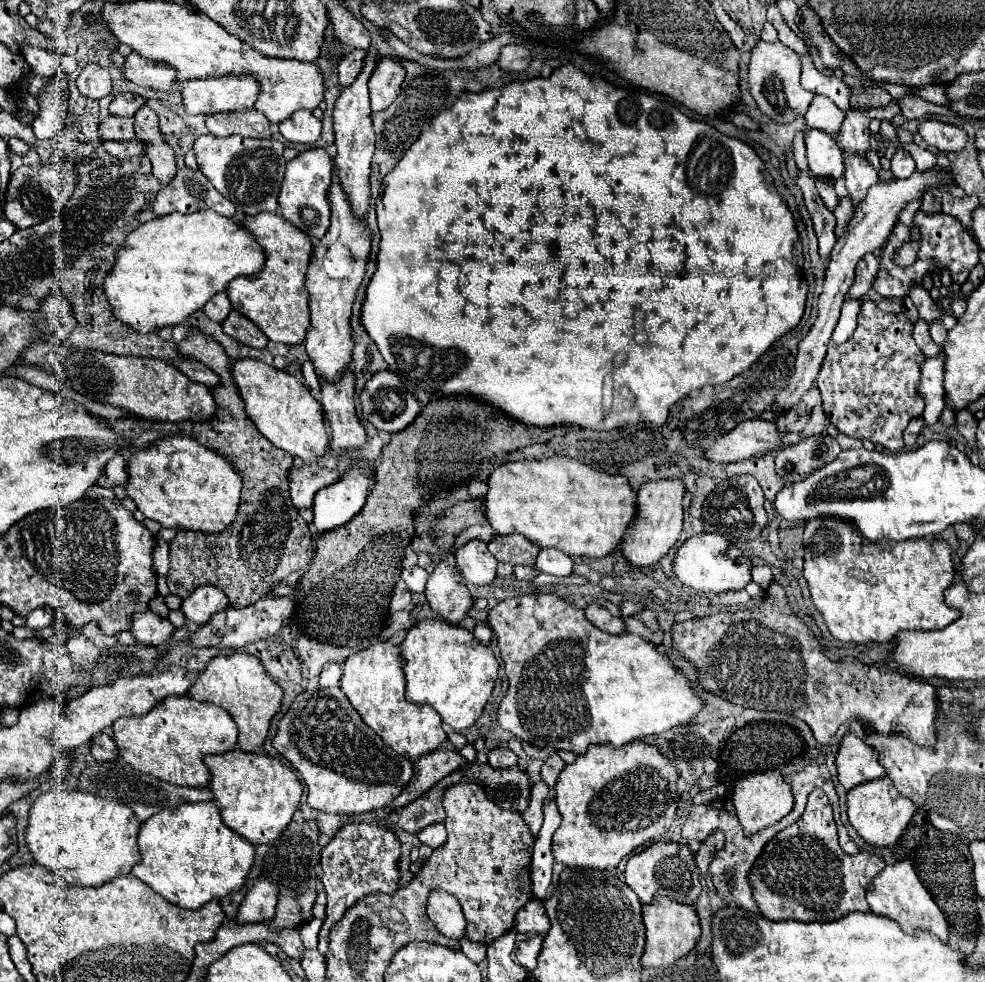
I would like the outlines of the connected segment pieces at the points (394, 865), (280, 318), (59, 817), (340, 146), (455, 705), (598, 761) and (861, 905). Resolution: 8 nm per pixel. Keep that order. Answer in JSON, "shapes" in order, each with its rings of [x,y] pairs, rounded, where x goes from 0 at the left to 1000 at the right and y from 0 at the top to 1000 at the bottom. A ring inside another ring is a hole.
{"shapes":[[[[353,838],[343,844],[339,854],[325,869],[325,881],[329,887],[327,899],[333,911],[331,936],[323,952],[325,970],[333,968],[333,960],[335,960],[333,950],[353,924],[357,924],[363,915],[368,915],[374,909],[386,907],[398,911],[404,905],[404,897],[406,897],[404,877],[406,877],[406,856],[396,844],[376,838]]],[[[262,217],[260,221],[250,221],[248,231],[258,237],[262,247],[268,252],[270,268],[264,278],[242,282],[231,290],[231,302],[236,313],[248,323],[256,325],[264,337],[278,349],[303,351],[309,347],[315,333],[315,313],[313,296],[309,290],[313,266],[317,262],[317,245],[311,237],[301,233],[294,225],[282,217]]],[[[55,803],[55,805],[43,808],[35,816],[30,824],[30,838],[26,844],[26,858],[35,877],[45,881],[59,893],[63,893],[67,899],[81,901],[81,903],[99,903],[118,893],[130,891],[134,883],[142,877],[142,867],[138,858],[140,844],[142,844],[142,836],[130,820],[124,820],[116,814],[108,814],[95,808]]],[[[374,50],[374,58],[370,64],[368,74],[363,80],[351,89],[341,107],[339,107],[339,135],[341,135],[341,160],[339,168],[343,172],[343,184],[355,205],[357,217],[363,221],[372,221],[374,209],[376,209],[376,164],[380,158],[380,131],[378,131],[378,113],[376,113],[376,103],[374,103],[374,78],[376,72],[382,68],[382,52]]],[[[430,630],[414,643],[406,661],[412,671],[410,685],[414,714],[439,718],[449,734],[461,744],[471,744],[487,732],[508,681],[497,659],[489,657],[481,645],[471,638],[451,630]]],[[[644,753],[631,761],[617,757],[599,759],[593,769],[587,769],[581,779],[575,779],[562,799],[564,818],[571,828],[571,838],[562,848],[560,871],[577,883],[601,883],[623,887],[631,873],[640,871],[656,856],[668,856],[680,844],[688,824],[688,783],[666,763],[652,753]]],[[[826,803],[812,836],[788,850],[768,875],[761,897],[768,920],[784,938],[847,938],[863,928],[881,928],[879,905],[897,885],[897,875],[881,867],[861,871],[851,860],[845,822],[835,803]]]]}

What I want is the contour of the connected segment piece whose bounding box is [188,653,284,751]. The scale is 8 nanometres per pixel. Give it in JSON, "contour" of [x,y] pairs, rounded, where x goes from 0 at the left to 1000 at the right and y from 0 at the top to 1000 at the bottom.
{"contour":[[[238,665],[238,667],[223,667],[211,675],[197,698],[191,704],[191,710],[201,714],[213,714],[217,718],[227,720],[242,738],[242,761],[246,765],[260,765],[266,761],[276,730],[286,720],[288,704],[278,696],[278,691],[270,685],[264,671],[252,665]]]}

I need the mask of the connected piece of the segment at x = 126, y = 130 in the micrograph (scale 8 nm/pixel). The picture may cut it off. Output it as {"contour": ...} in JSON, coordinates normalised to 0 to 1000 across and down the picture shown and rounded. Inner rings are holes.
{"contour":[[[112,117],[102,125],[102,137],[106,144],[122,144],[136,140],[136,121]]]}

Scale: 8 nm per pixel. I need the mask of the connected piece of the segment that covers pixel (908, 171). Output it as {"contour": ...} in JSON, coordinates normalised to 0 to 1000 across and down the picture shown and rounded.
{"contour":[[[912,152],[912,154],[908,156],[908,160],[906,160],[904,166],[906,166],[904,174],[908,176],[910,182],[920,182],[920,180],[924,180],[924,178],[930,174],[928,162],[924,160],[922,154],[916,154],[916,152]]]}

